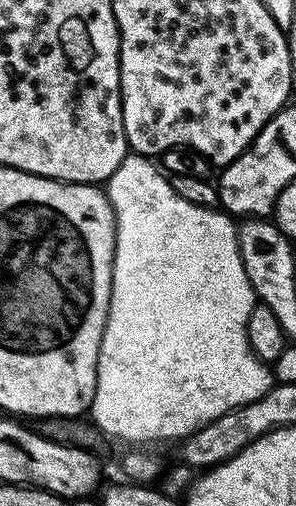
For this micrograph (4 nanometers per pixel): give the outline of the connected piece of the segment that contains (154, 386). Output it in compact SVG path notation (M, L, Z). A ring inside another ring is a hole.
M136 153L126 154L119 169L115 169L115 173L107 181L107 194L117 222L117 240L113 254L113 288L109 298L109 316L105 322L97 358L97 384L91 408L91 423L102 436L110 435L125 443L169 443L172 439L180 441L203 429L203 425L211 425L211 421L223 417L223 413L231 413L251 401L259 401L259 397L266 395L275 386L272 370L255 357L247 341L247 321L255 306L255 296L251 281L247 281L247 269L243 269L243 257L239 253L238 224L224 210L200 207L183 201L183 197L175 193L172 182L166 178L160 166L152 158Z

